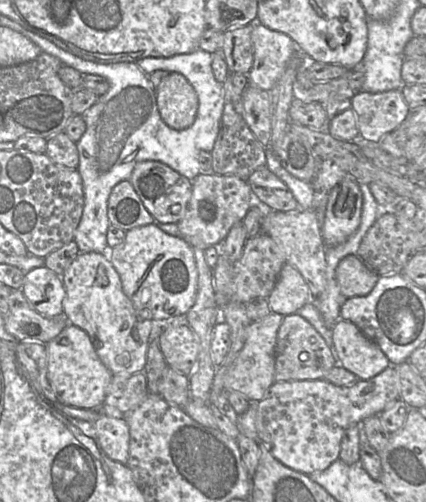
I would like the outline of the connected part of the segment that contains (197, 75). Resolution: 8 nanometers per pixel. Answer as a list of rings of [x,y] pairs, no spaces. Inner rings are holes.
[[[23,30],[22,35],[35,43],[44,53],[58,58],[64,65],[82,74],[102,76],[109,83],[108,91],[81,114],[86,130],[76,145],[79,153],[77,170],[82,179],[84,206],[73,237],[80,253],[108,253],[108,198],[117,183],[129,180],[137,163],[147,160],[160,161],[193,181],[201,172],[198,161],[200,151],[213,150],[220,131],[225,97],[223,84],[219,83],[213,74],[213,55],[196,49],[191,53],[172,57],[147,57],[136,63],[100,64],[79,58],[32,31]],[[138,65],[152,72],[164,70],[169,73],[181,73],[188,80],[198,96],[198,112],[189,128],[175,130],[166,125],[157,107],[156,88]]]

